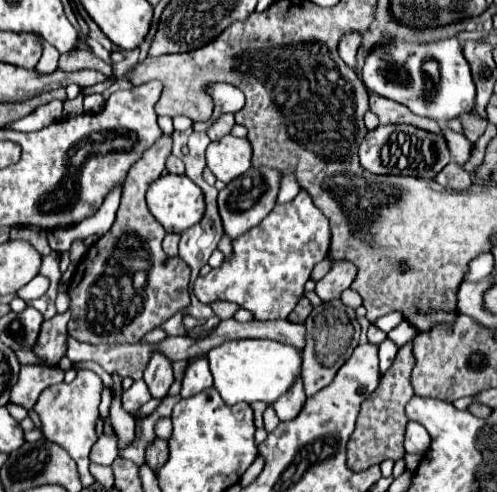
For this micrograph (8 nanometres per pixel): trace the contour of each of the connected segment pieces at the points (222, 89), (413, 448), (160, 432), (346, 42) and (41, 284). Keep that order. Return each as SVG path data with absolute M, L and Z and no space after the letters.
M215 83L209 87L209 93L213 95L215 101L215 111L213 111L213 119L217 121L223 113L237 113L239 109L243 109L245 103L245 95L227 83Z
M409 421L407 431L405 431L405 451L425 455L429 445L431 445L431 437L427 429L417 421Z
M161 417L155 423L155 435L161 439L169 439L171 437L171 419L169 417Z
M345 33L345 35L339 39L339 47L337 47L337 49L339 49L339 57L341 57L349 67L355 67L359 47L361 47L361 35L357 35L357 33Z
M37 275L31 283L27 283L27 287L23 287L23 289L19 291L19 297L25 299L25 301L29 301L29 299L37 299L37 297L45 295L47 287L49 287L49 279L43 277L43 275Z

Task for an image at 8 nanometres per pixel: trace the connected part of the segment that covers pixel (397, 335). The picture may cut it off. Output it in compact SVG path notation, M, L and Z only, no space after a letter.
M401 321L391 333L389 333L389 339L397 345L397 347L401 347L401 345L405 345L407 341L411 341L415 337L415 329L407 323L407 321Z

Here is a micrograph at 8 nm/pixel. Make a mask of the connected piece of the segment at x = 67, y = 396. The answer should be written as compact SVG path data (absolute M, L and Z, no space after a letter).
M81 369L77 371L77 377L70 383L62 382L47 387L47 391L43 391L43 395L37 399L33 407L43 423L45 439L61 445L75 459L79 475L89 473L89 451L91 451L91 445L97 441L95 425L99 419L97 407L101 401L101 389L103 389L103 381L99 379L99 375L95 375L93 371Z

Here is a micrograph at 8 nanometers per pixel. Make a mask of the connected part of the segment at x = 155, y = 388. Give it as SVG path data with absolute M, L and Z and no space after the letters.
M155 355L155 359L151 359L151 363L147 365L143 379L145 379L153 399L163 399L173 383L171 363L167 363L167 359L163 359L163 355Z

